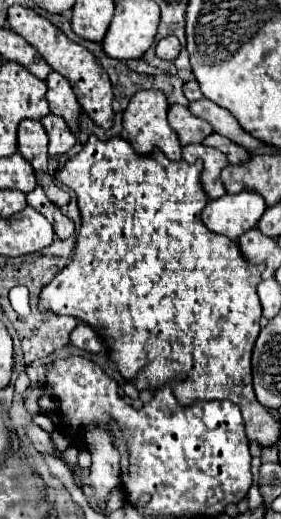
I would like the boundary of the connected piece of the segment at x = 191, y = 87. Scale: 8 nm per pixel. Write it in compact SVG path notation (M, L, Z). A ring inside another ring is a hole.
M189 80L189 82L185 82L185 86L183 86L183 92L185 92L185 98L187 98L189 102L203 98L203 94L201 94L201 90L199 90L199 84L197 84L197 80Z

